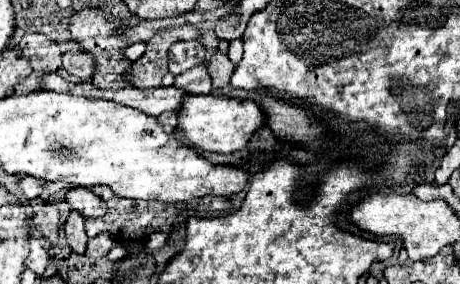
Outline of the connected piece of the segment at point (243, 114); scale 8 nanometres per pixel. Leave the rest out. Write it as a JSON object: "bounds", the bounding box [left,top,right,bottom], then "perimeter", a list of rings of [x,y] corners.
{"bounds":[176,95,264,153],"perimeter":[[[186,95],[178,109],[176,133],[202,151],[234,153],[250,141],[252,133],[264,123],[264,113],[254,101],[218,97],[218,95]]]}

